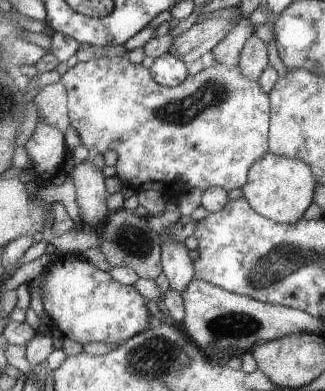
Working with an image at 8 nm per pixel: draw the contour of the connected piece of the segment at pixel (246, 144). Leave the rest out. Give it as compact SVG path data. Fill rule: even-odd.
M123 54L121 57L99 58L87 62L80 62L75 68L71 68L65 72L60 78L60 82L66 85L68 91L68 108L69 116L72 122L72 128L76 129L80 140L84 146L89 148L92 153L103 154L108 151L115 151L118 154L118 162L116 165L116 176L126 187L130 187L136 192L143 190L157 190L167 198L181 198L187 194L189 190L197 188L202 192L207 191L211 187L221 188L228 193L236 189L242 189L249 182L250 172L259 160L263 160L270 152L270 122L272 103L270 94L263 90L261 82L253 80L249 76L243 76L241 66L237 64L235 68L227 67L222 63L214 63L208 68L202 69L195 76L189 76L183 84L176 88L162 86L154 80L154 74L150 68L145 68L142 64L133 64Z

